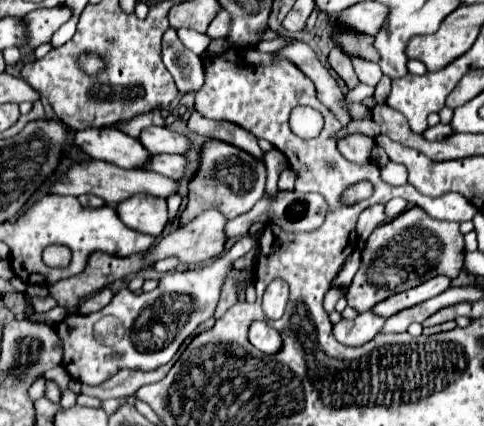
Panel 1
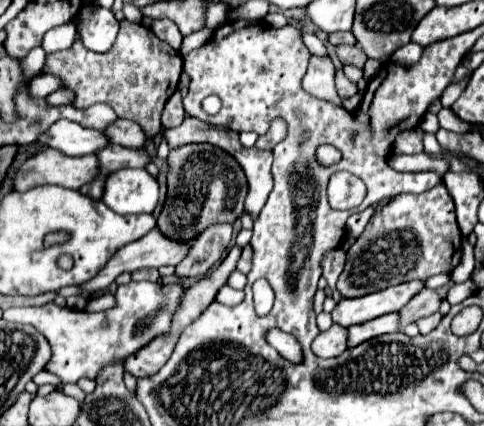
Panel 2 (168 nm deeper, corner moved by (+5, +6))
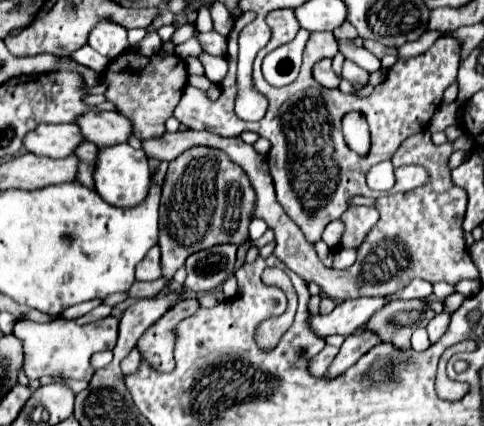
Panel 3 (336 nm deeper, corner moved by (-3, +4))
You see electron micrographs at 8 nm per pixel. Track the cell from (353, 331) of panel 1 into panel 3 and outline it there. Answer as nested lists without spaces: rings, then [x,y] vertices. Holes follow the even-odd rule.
[[[324,346],[324,350],[312,360],[310,372],[312,372],[314,376],[324,376],[324,372],[330,368],[332,360],[336,358],[336,354],[338,354],[338,348],[336,348],[336,346]]]

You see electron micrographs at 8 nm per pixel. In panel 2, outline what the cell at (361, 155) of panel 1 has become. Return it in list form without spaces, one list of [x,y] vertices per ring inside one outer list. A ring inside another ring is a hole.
[[[312,56],[302,84],[308,94],[328,100],[332,104],[342,104],[342,100],[336,92],[336,86],[334,86],[334,64],[330,58]]]

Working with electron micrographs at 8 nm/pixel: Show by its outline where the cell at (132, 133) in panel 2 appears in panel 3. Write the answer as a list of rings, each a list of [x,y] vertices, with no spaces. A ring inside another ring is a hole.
[[[86,112],[80,116],[78,126],[86,140],[94,142],[100,148],[126,144],[134,134],[132,122],[120,112]]]

